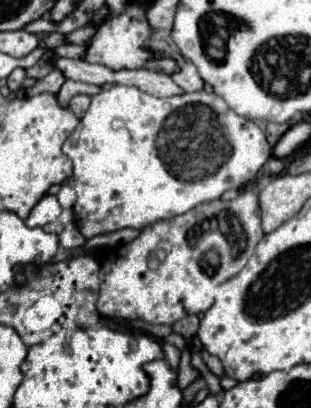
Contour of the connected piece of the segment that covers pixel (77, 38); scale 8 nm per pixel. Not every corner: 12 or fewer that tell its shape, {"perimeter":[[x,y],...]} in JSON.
{"perimeter":[[80,27],[66,35],[68,43],[88,45],[94,27]]}

